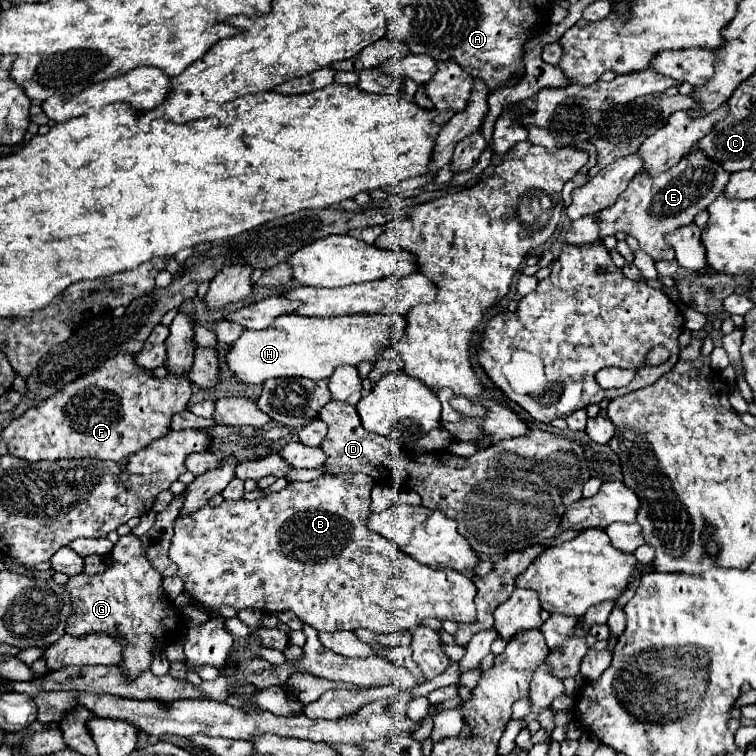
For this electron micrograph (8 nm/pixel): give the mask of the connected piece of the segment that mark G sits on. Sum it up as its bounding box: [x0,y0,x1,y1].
[67,533,181,679]

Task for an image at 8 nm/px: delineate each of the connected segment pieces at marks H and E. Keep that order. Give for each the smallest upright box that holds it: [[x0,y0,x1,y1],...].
[[227,315,405,383],[567,151,729,261]]

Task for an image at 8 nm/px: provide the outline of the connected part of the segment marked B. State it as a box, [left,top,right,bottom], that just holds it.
[169,473,475,633]

